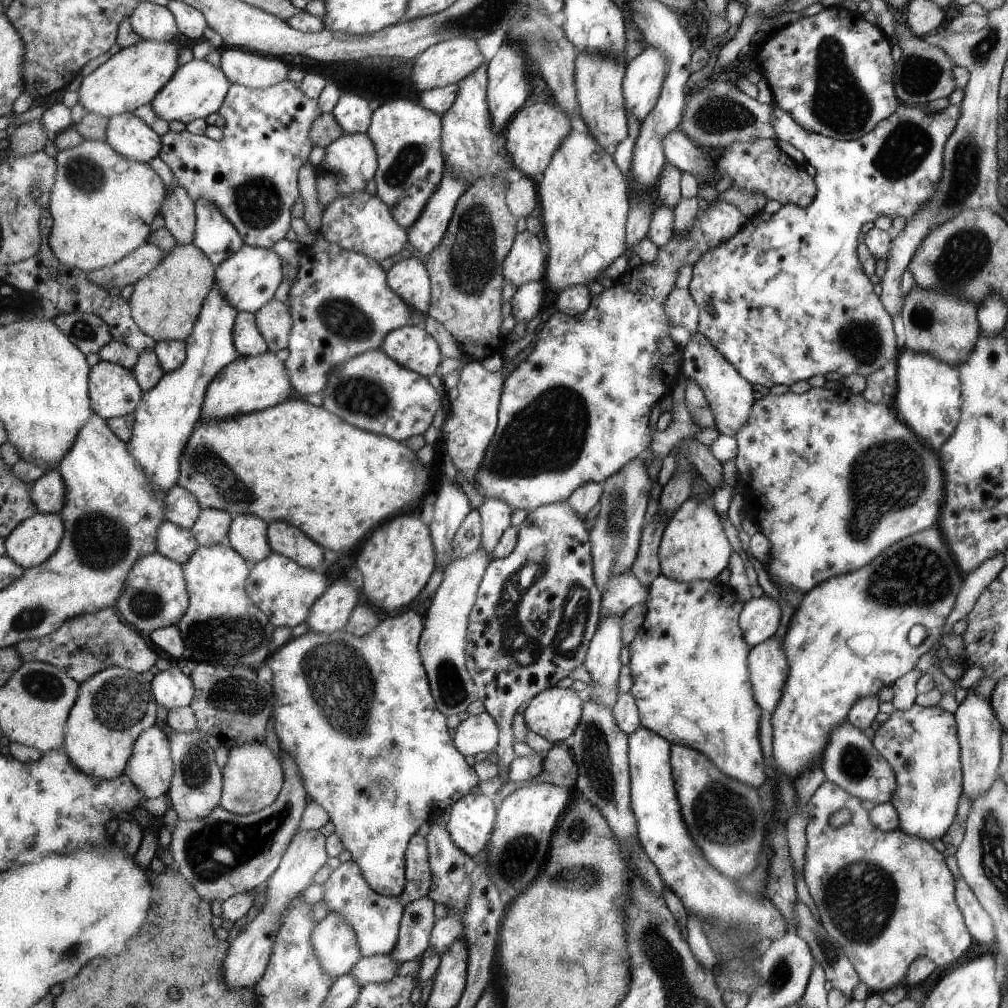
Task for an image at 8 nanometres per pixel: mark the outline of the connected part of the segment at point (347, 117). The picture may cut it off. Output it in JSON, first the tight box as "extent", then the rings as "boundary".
{"extent":[332,92,371,134],"boundary":[[[342,92],[332,109],[335,122],[347,134],[365,134],[371,122],[371,110],[366,98]]]}

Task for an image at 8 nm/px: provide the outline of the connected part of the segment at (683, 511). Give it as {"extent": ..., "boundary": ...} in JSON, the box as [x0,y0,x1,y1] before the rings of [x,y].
{"extent":[657,495,731,583],"boundary":[[[689,495],[670,516],[657,551],[661,575],[680,583],[710,581],[727,566],[731,556],[727,534],[723,534],[724,526],[719,514],[705,503]]]}

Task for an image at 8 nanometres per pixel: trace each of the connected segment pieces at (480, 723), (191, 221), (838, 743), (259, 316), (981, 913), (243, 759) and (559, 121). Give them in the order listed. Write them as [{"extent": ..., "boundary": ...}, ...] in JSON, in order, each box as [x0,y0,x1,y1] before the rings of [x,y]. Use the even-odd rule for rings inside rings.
[{"extent":[453,711,498,757],"boundary":[[[483,711],[478,715],[469,715],[455,727],[453,744],[463,756],[483,757],[495,748],[498,736],[495,720]]]},{"extent":[159,186,196,244],"boundary":[[[173,186],[161,204],[159,224],[165,226],[178,244],[192,244],[196,232],[196,210],[183,186]]]},{"extent":[820,719,897,805],"boundary":[[[847,719],[833,728],[828,743],[825,744],[820,766],[825,779],[857,796],[860,801],[869,800],[877,805],[887,802],[897,786],[891,765],[879,754],[871,740],[859,728],[851,726]]]},{"extent":[255,298,292,352],"boundary":[[[275,298],[265,303],[259,311],[255,311],[256,325],[261,336],[268,343],[268,350],[277,352],[288,346],[289,335],[292,332],[291,310]]]},{"extent":[956,876,995,943],"boundary":[[[957,876],[956,897],[957,904],[963,910],[968,930],[978,943],[989,943],[990,940],[993,940],[995,929],[992,927],[992,917],[985,912],[972,889],[961,876]]]},{"extent":[218,742,284,815],"boundary":[[[265,742],[237,744],[227,754],[227,762],[223,764],[222,785],[218,806],[236,815],[246,815],[268,807],[283,789],[284,772],[280,758]]]},{"extent":[500,102,571,179],"boundary":[[[535,102],[516,111],[513,118],[509,120],[508,126],[502,128],[500,132],[503,146],[513,159],[514,168],[530,179],[547,170],[553,152],[571,130],[569,120],[569,116],[561,112],[556,104],[551,105],[547,102]]]}]

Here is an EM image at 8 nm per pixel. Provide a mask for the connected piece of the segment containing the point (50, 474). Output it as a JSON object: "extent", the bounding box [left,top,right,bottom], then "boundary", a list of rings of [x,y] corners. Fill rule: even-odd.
{"extent":[32,470,68,513],"boundary":[[[50,470],[32,486],[33,502],[37,505],[38,512],[60,513],[67,504],[68,484],[65,477],[56,470]]]}

